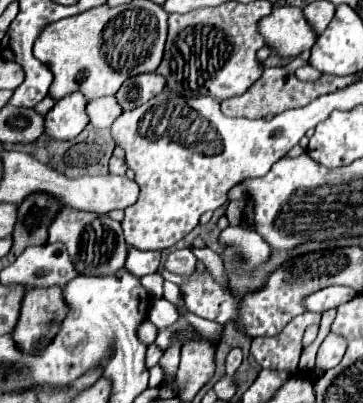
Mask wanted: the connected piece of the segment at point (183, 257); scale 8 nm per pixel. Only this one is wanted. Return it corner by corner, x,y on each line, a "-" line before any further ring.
188,248
174,250
166,258
164,268
170,270
170,272
178,272
178,274
190,274
190,270
196,268
196,256

